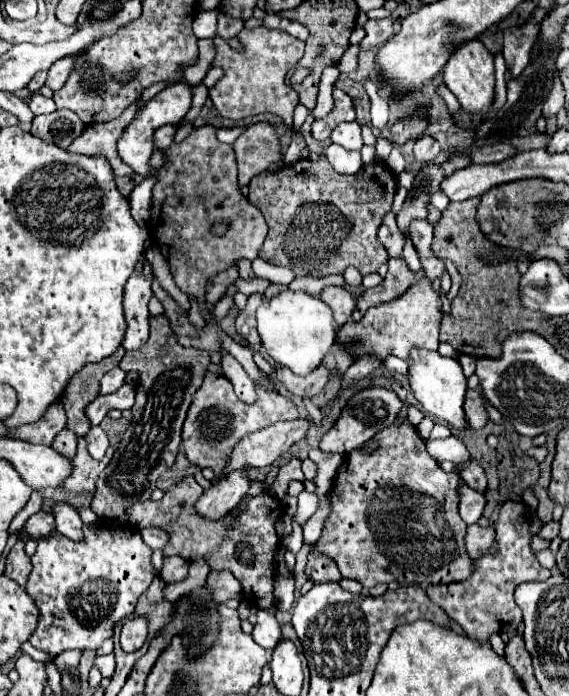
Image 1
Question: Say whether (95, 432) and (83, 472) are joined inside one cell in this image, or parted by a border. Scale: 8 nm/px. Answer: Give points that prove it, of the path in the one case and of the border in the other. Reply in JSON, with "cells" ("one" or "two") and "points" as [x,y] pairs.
{"cells":"two","points":[[84,437],[87,441],[88,453],[97,460],[104,458],[111,444]]}

